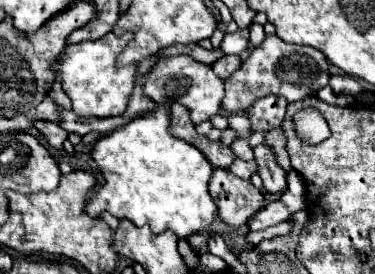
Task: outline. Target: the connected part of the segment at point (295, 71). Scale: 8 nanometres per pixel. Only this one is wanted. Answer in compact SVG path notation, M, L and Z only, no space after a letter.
M266 35L262 45L250 53L246 61L242 61L240 69L226 79L226 95L222 101L222 109L228 113L246 113L248 107L264 97L278 95L288 103L300 101L304 97L316 95L330 81L328 59L318 49L308 45L294 45L282 41L278 35Z

